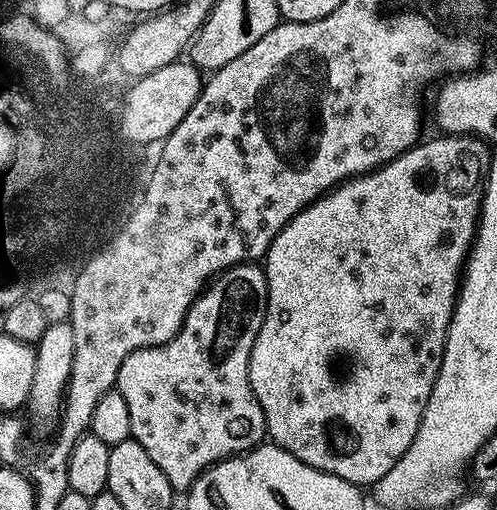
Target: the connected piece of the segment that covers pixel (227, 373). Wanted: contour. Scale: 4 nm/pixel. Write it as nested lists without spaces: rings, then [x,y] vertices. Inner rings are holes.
[[[258,263],[233,265],[207,284],[172,340],[137,349],[124,359],[116,392],[124,395],[124,403],[128,403],[128,419],[132,419],[130,436],[148,451],[152,463],[164,471],[164,479],[175,491],[189,490],[208,466],[263,444],[266,420],[250,386],[250,352],[265,318],[265,268]]]

